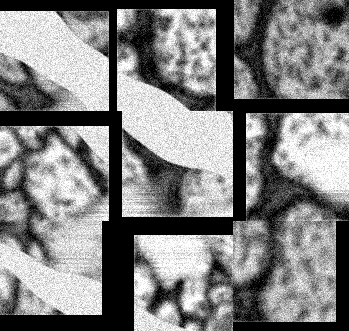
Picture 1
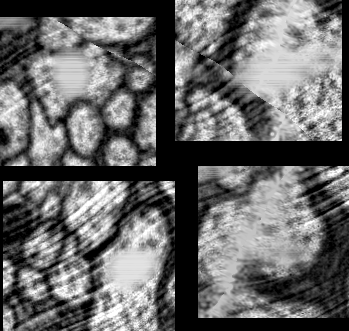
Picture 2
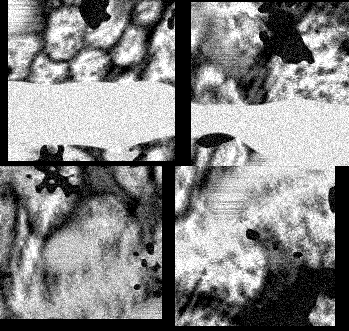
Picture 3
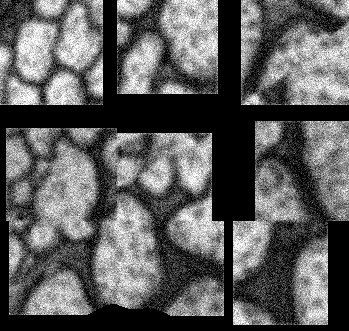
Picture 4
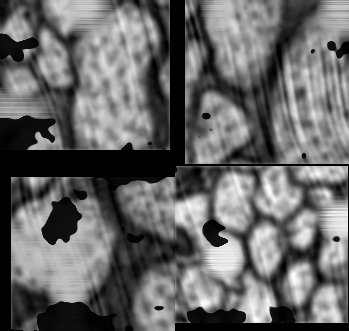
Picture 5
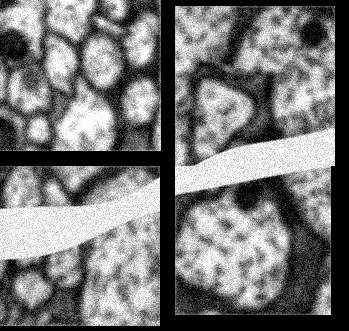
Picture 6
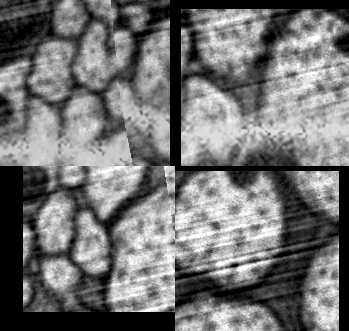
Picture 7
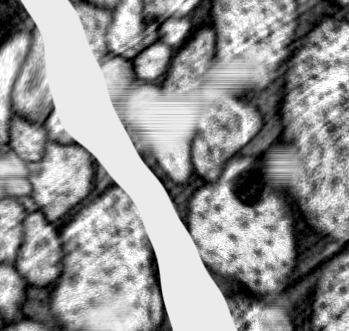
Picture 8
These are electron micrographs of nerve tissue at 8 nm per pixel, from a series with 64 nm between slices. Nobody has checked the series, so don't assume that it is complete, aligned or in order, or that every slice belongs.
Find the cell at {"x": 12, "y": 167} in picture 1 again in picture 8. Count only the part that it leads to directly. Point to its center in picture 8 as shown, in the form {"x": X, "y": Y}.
{"x": 19, "y": 186}

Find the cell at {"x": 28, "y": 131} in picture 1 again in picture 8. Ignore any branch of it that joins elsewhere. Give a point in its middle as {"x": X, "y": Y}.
{"x": 27, "y": 141}

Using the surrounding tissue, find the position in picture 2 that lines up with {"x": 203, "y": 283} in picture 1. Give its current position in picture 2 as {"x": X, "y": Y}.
{"x": 180, "y": 83}

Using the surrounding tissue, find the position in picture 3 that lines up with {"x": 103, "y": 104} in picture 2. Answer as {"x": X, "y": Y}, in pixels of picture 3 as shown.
{"x": 111, "y": 44}

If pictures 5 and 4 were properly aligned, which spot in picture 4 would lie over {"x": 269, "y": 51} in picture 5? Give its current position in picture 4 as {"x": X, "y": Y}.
{"x": 253, "y": 60}

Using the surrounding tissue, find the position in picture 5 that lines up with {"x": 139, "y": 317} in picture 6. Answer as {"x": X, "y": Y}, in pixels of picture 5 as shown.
{"x": 128, "y": 133}

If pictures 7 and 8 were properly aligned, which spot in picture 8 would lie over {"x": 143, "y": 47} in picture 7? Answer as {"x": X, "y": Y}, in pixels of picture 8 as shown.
{"x": 176, "y": 60}

